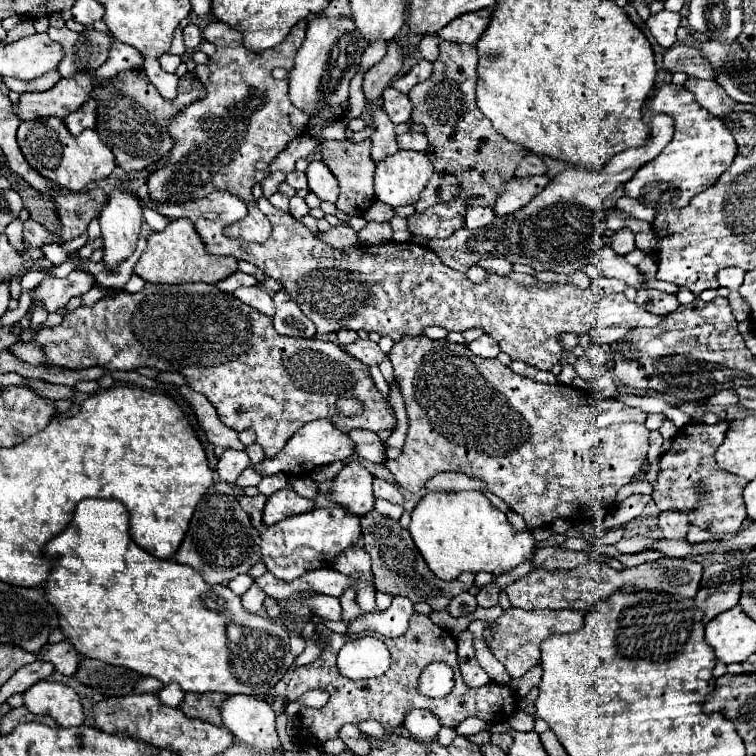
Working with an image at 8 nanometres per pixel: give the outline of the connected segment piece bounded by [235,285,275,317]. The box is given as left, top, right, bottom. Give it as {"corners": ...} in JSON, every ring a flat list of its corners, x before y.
{"corners":[[257,285,255,287,241,287,241,289,237,289,235,297,239,301,247,303,249,307,253,307,253,309,269,315,269,317,273,317,273,313,275,313,275,303,273,303,271,295,265,289,257,287]]}

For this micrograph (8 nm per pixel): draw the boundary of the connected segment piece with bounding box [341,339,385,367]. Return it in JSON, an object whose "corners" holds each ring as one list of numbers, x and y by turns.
{"corners":[[357,339,355,343,351,345,341,345,349,355,353,355,355,359,363,361,365,365,373,367,373,365,379,365,383,359,385,359,385,353,379,349,377,343,373,343,371,339]]}

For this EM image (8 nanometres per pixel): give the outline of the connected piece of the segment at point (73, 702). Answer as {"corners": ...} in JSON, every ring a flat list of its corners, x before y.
{"corners":[[39,681,23,693,23,705,35,715,49,715,59,727,83,725,79,695,61,683]]}

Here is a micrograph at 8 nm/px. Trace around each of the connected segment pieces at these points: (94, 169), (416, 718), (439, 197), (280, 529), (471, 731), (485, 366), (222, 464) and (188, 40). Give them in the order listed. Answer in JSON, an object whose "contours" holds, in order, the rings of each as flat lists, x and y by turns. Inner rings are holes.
{"contours":[[[45,117,21,123,17,129,17,143,29,165,39,175,49,179,55,187,73,193,83,191,91,181,101,181,109,177,115,169,115,155,93,129,87,129,79,137,73,137,59,117]],[[417,709,417,711,409,711,409,715,405,715,403,727,411,733,413,739,417,741,431,741,437,737,441,725,439,719,425,709]],[[439,41,439,59,433,63,433,75,415,85,407,97,413,103,413,123,427,127,427,155,435,165,435,173,421,193,421,199,411,205,415,211,425,211,431,205,447,203,457,195,465,195,465,205,493,207,503,183,513,179,515,167,527,155,527,149,499,135,489,119,475,105,477,51,473,45]],[[325,507,313,509,303,515,291,515,271,527,265,527,261,533,261,561,269,573,277,579,293,581,301,577,305,571,329,567,329,563,347,547,355,545,361,537,361,517,347,513,341,507]],[[469,717,465,723,461,721,461,725,455,729,455,733,461,737,469,737,469,735,475,735,475,733,485,731,485,729,489,729,489,725,485,721,481,721,477,717]],[[405,335,393,345,389,359,405,399,409,429,401,455,385,465,395,483,411,493,421,491,437,473,461,471,473,479,481,479,491,493,501,497,511,511,525,519,529,531,539,529,541,525,551,525,559,517,570,522,585,519,599,525,613,509,617,491,632,480,647,459,647,413,629,407,621,400,588,399,581,403,581,392,575,391,578,389,572,385,529,381,501,365,497,359,481,359,473,355,467,345,451,343,447,339,433,341,425,335],[618,412,621,415,624,412,624,423,619,419,615,423,615,419,611,419]],[[225,449,225,453,219,457,219,465,217,465,219,479,233,485,237,481,237,477,241,475,241,471,247,469,249,465,251,465,251,461,249,461,245,451]],[[193,23,183,29,183,37,185,37,185,47,189,51,195,51,199,47,199,43,201,43,201,33,199,33,197,25,193,25]]]}

